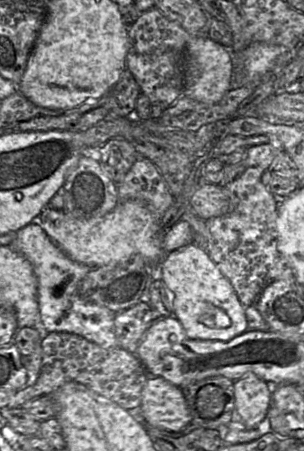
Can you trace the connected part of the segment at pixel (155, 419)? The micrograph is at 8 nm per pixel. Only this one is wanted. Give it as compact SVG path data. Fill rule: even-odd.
M147 375L140 414L148 424L170 431L180 431L192 422L181 388L159 376Z

